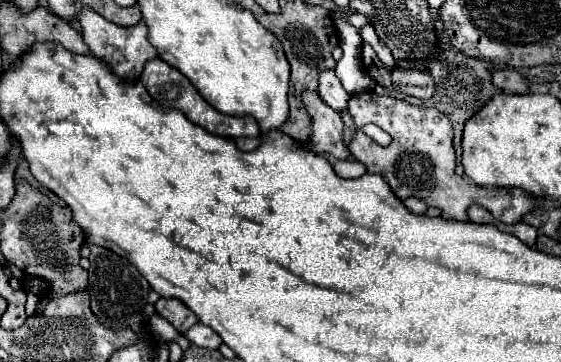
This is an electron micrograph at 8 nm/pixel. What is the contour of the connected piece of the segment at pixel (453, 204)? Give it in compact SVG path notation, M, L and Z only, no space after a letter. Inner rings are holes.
M373 91L357 93L349 101L349 113L355 121L357 133L349 143L349 151L355 161L363 163L367 173L379 173L387 179L391 191L397 199L405 201L407 197L423 199L427 205L439 207L443 219L467 221L469 205L483 205L497 221L517 223L537 207L537 197L523 189L489 189L479 187L473 181L465 181L455 173L455 149L453 149L453 131L445 115L435 109L413 107L405 101L377 95ZM375 123L391 135L391 145L381 147L371 137L363 133L363 125Z

